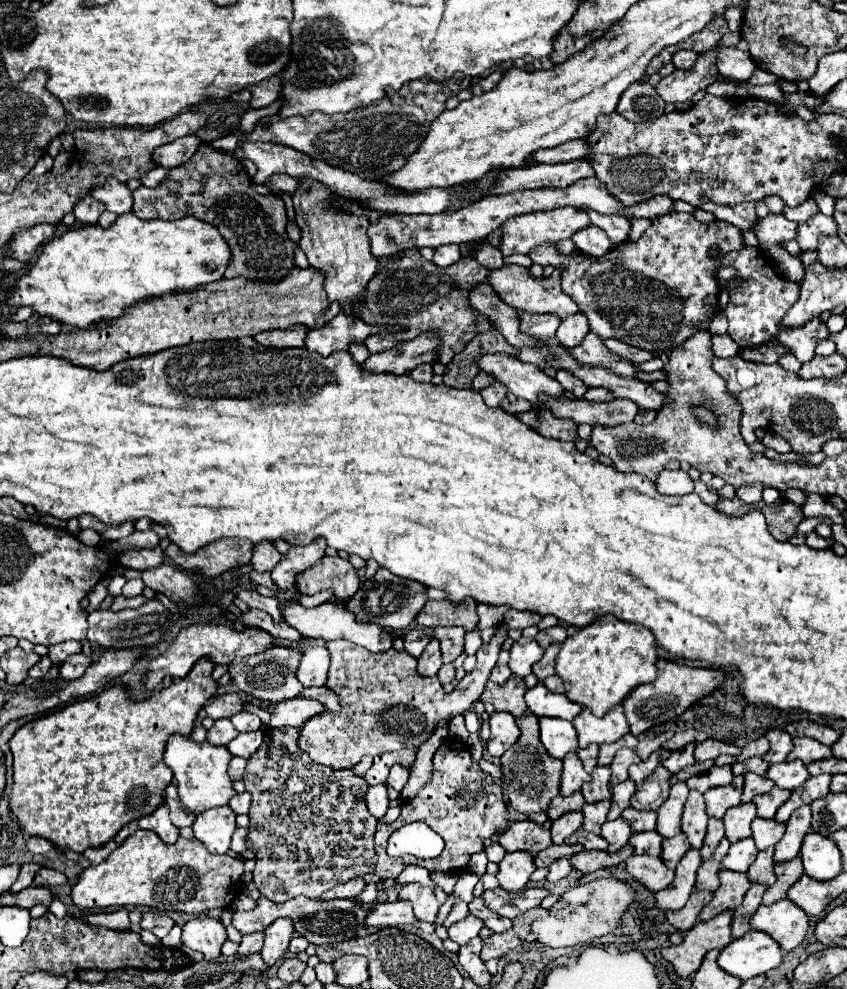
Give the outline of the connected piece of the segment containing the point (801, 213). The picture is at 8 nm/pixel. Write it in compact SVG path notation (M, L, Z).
M809 198L805 204L801 204L797 208L783 208L783 216L793 222L805 222L805 220L813 218L817 212L819 212L819 208L813 198Z

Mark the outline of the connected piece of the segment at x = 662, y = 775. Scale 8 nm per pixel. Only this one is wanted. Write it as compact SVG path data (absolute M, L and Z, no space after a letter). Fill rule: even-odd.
M659 766L659 768L655 768L655 772L649 776L649 782L655 782L655 784L659 784L659 796L657 796L657 800L653 800L653 802L649 802L649 804L641 804L639 800L637 800L637 794L631 798L631 806L635 806L635 808L639 808L639 810L657 810L665 800L667 800L667 796L669 796L669 778L671 778L671 772L669 770L665 770L663 766Z

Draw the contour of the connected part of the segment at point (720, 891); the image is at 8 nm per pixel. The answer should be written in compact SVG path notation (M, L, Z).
M727 868L719 872L719 880L721 880L721 886L715 890L713 900L701 910L699 920L711 920L723 910L735 910L741 904L747 888L751 886L747 874L733 872Z

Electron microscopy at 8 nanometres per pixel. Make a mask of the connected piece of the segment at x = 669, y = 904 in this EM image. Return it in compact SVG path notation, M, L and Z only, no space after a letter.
M691 848L679 862L679 866L675 870L675 880L667 888L663 888L655 894L657 906L661 910L665 910L665 912L679 910L685 906L685 902L689 900L689 896L695 888L699 864L701 864L701 852L697 848Z

